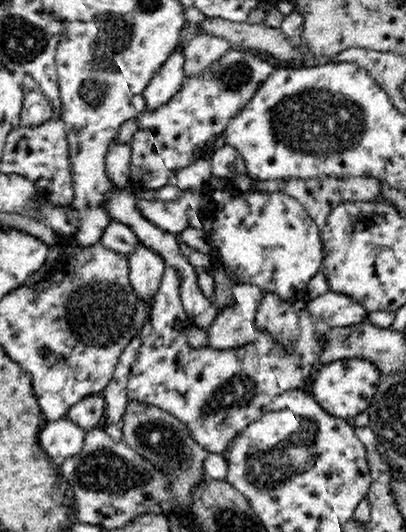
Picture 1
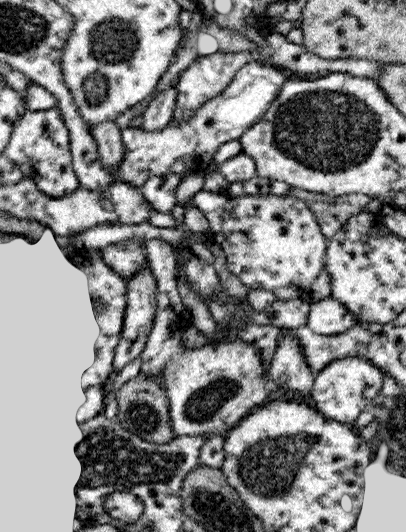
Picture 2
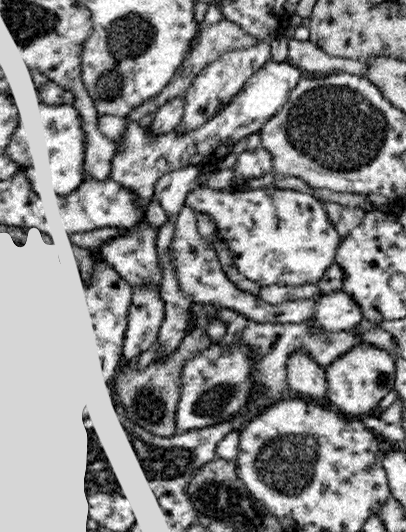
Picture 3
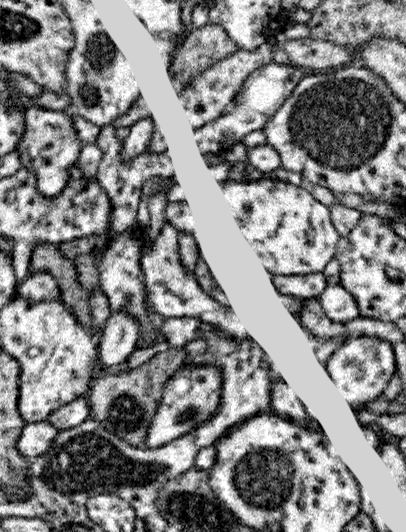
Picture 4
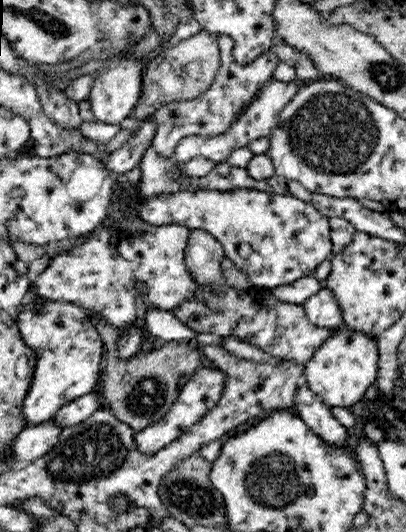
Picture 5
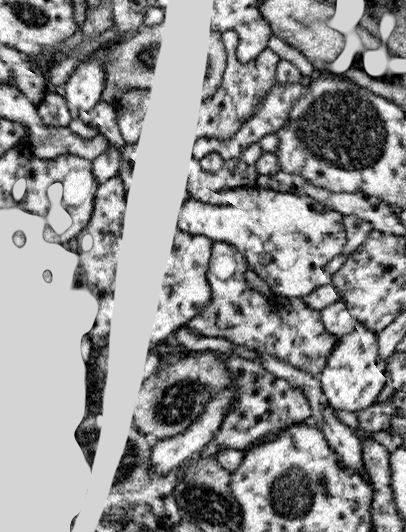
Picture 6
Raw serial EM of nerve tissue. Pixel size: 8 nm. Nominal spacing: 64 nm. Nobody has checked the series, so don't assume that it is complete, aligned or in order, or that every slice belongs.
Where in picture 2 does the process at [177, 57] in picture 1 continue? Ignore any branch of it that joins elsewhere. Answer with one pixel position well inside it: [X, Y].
[159, 113]

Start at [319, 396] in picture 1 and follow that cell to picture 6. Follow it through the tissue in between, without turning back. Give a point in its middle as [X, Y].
[358, 366]

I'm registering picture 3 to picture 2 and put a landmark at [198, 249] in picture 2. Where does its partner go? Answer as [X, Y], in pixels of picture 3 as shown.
[203, 247]

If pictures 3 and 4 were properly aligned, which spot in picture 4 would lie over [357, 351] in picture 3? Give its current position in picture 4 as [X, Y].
[358, 346]

